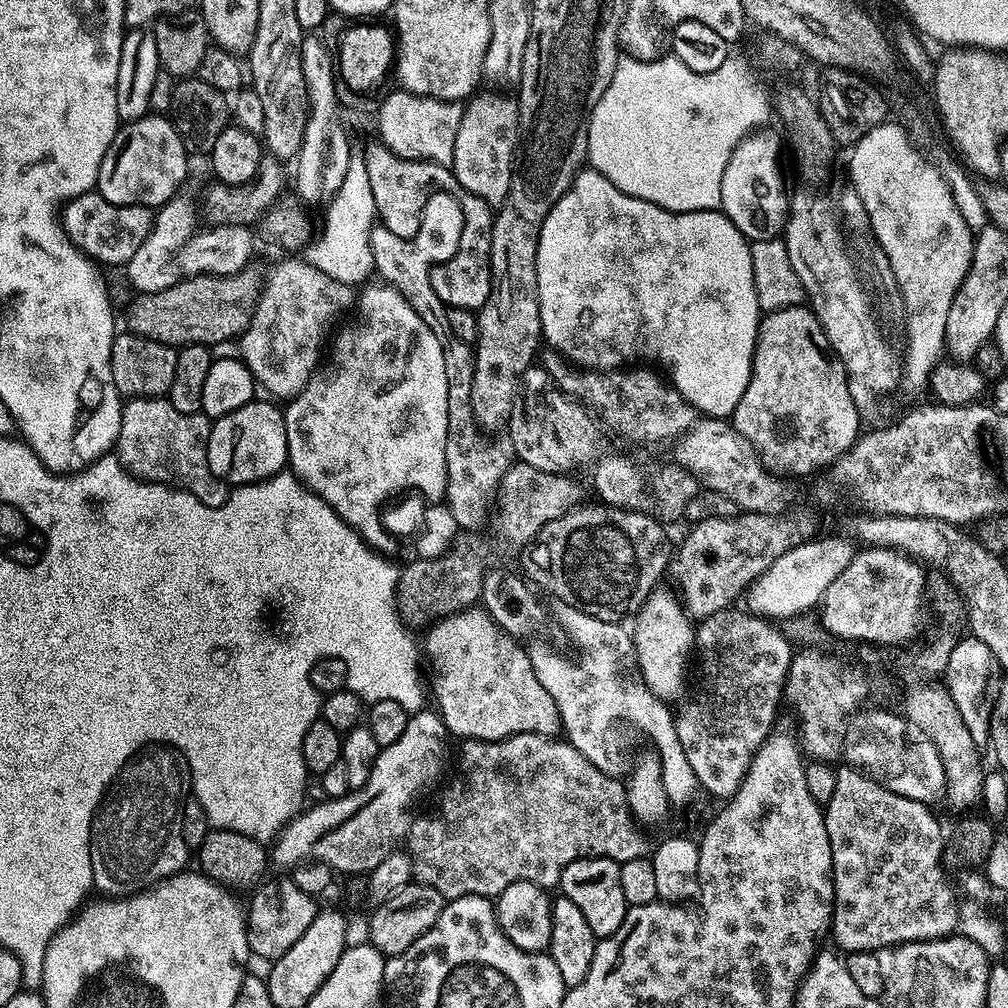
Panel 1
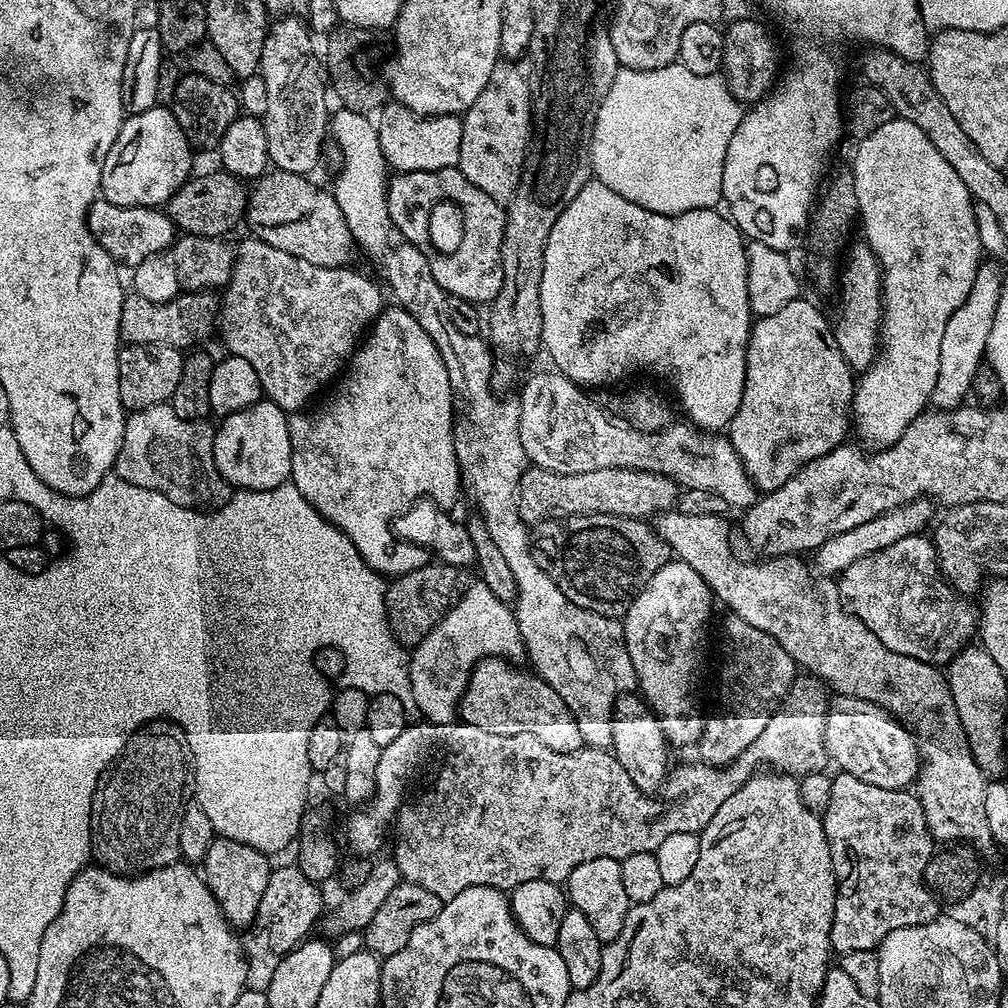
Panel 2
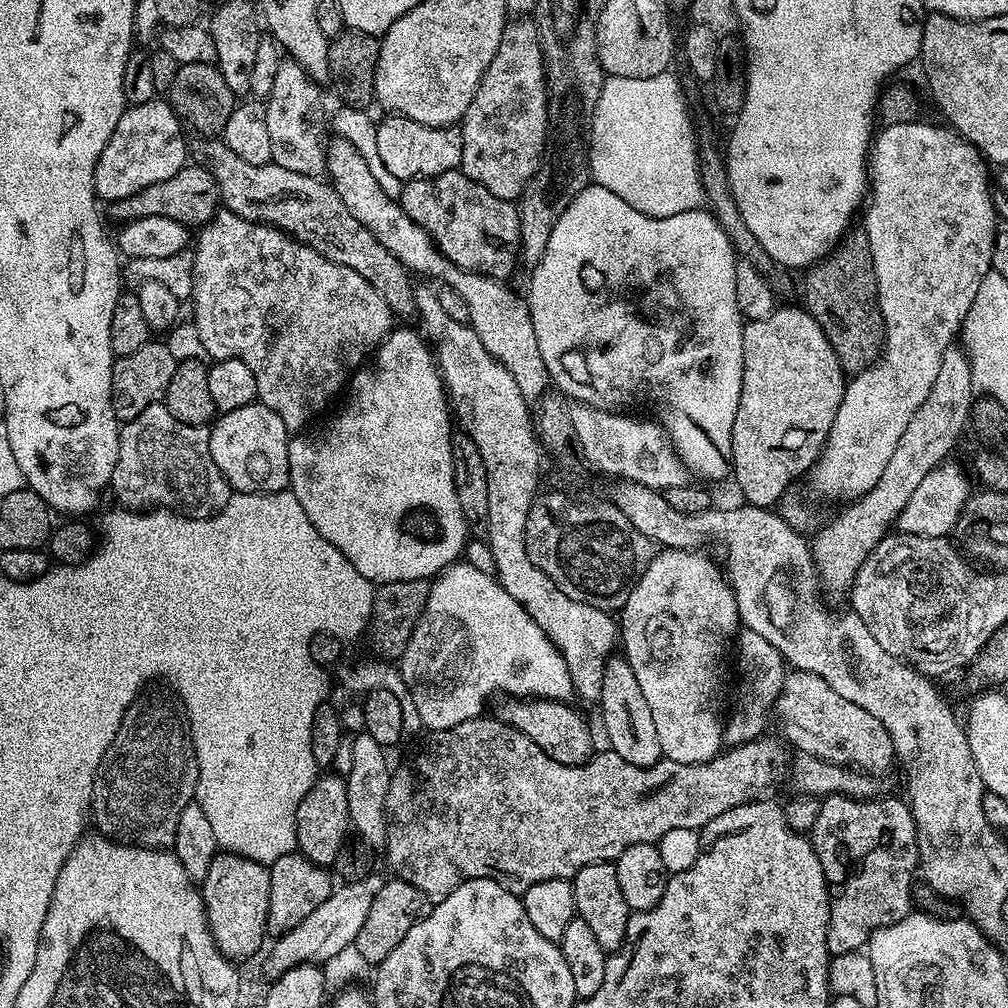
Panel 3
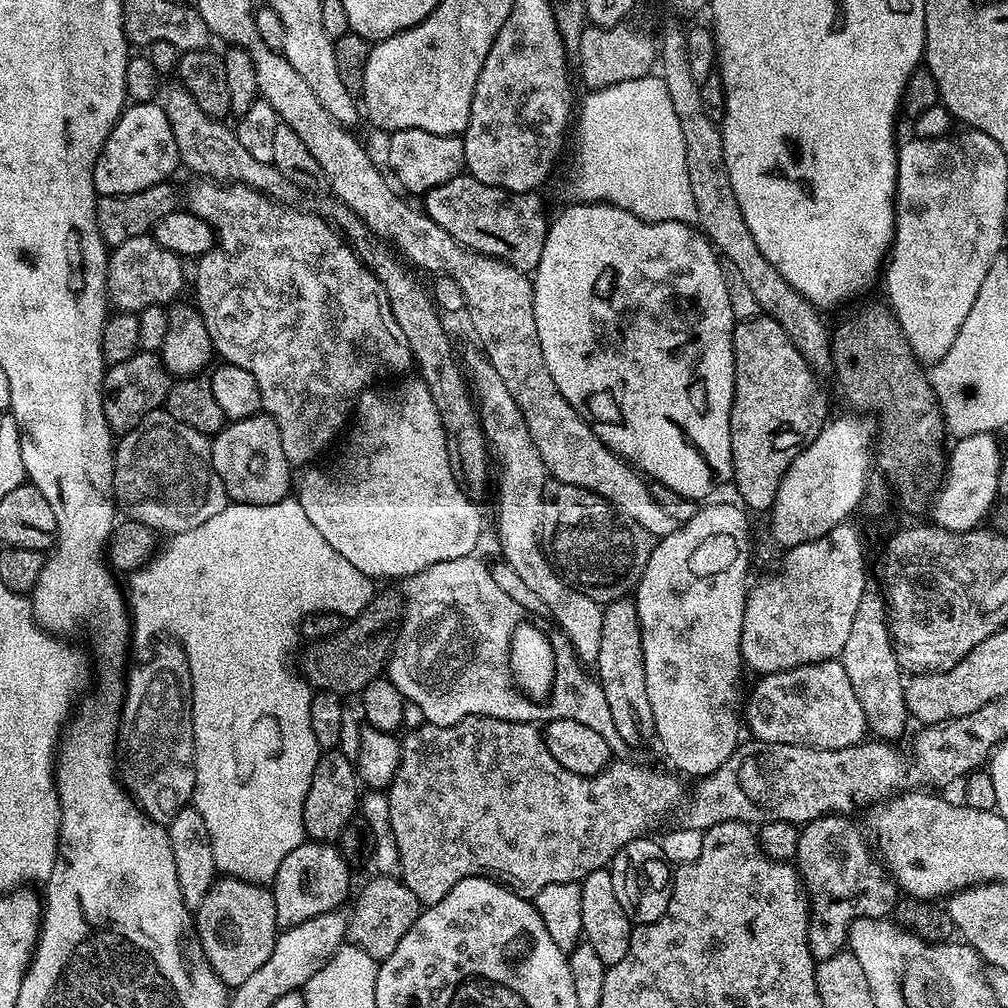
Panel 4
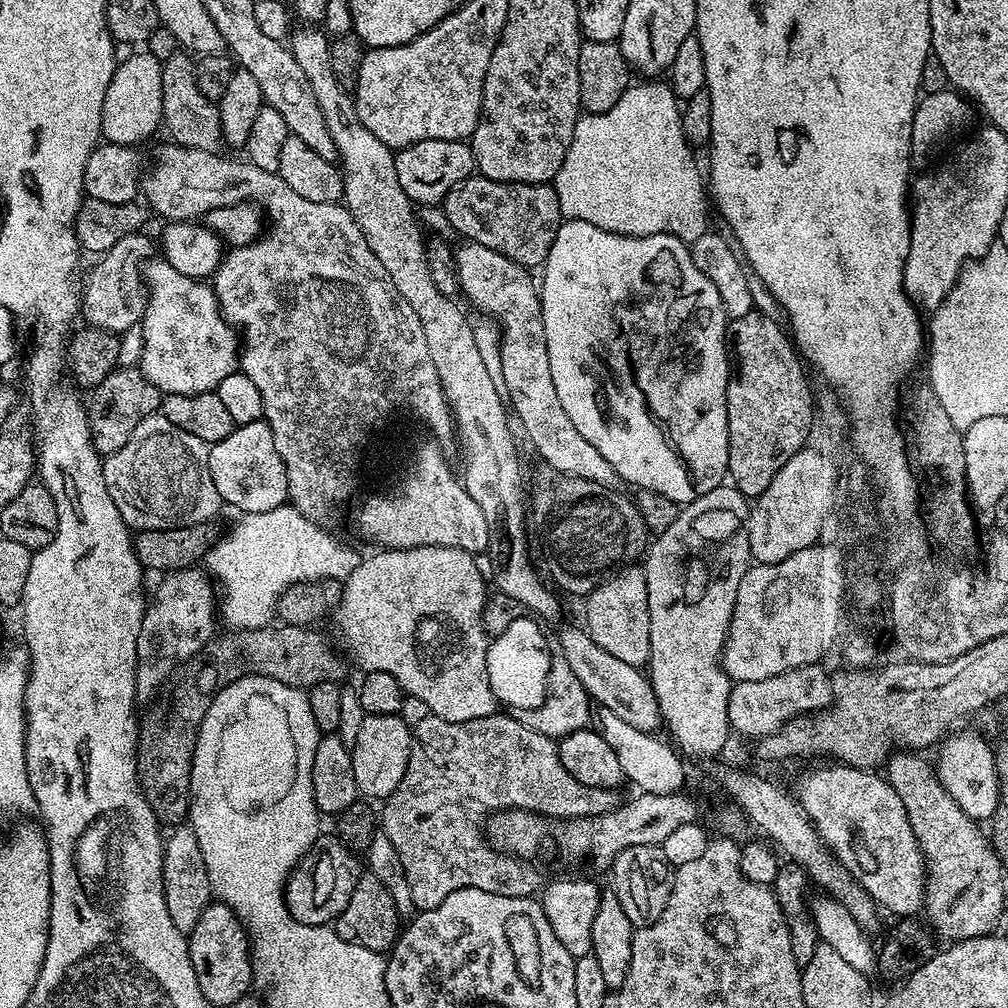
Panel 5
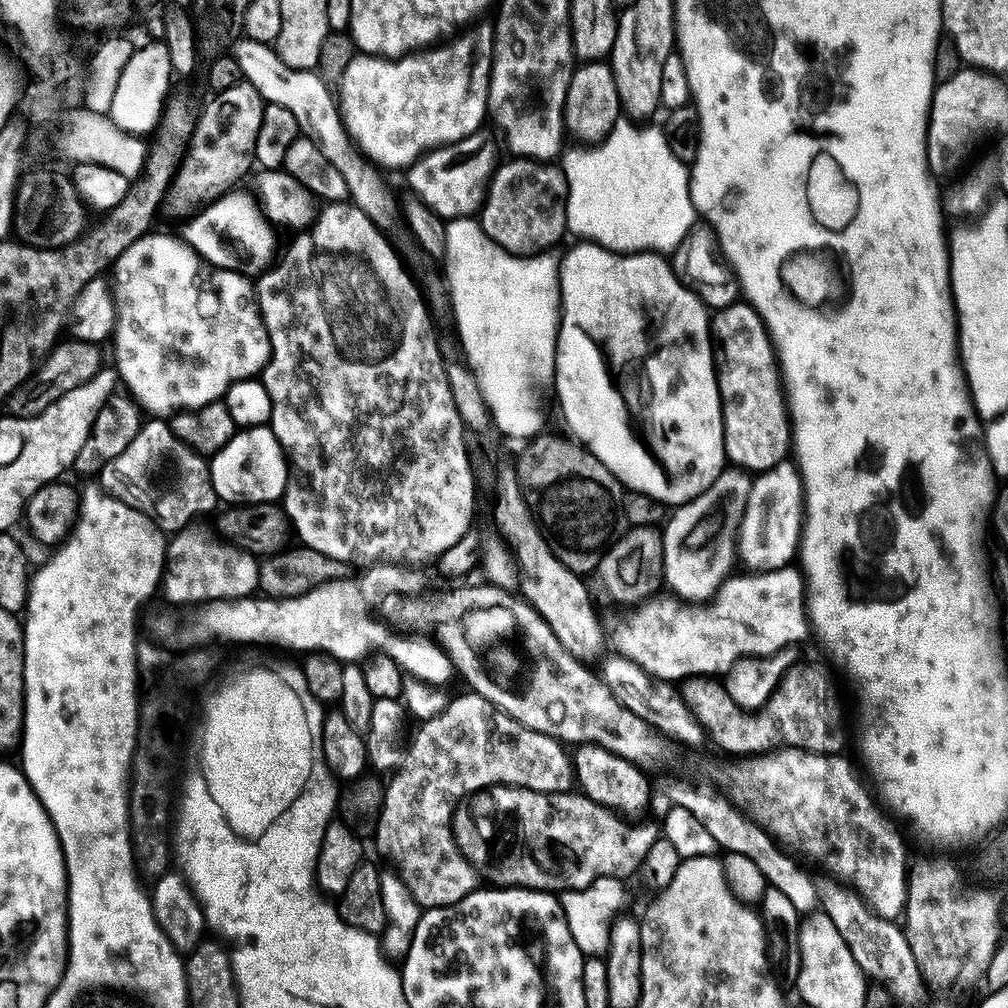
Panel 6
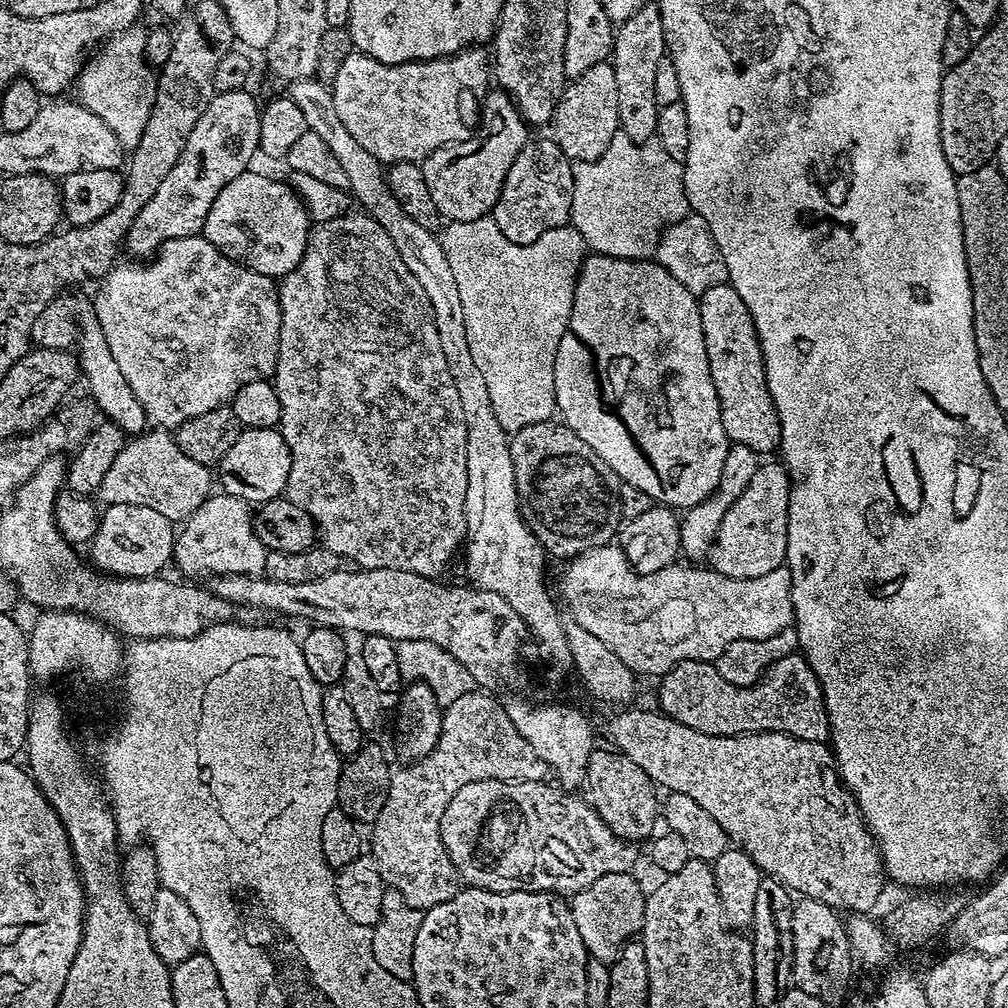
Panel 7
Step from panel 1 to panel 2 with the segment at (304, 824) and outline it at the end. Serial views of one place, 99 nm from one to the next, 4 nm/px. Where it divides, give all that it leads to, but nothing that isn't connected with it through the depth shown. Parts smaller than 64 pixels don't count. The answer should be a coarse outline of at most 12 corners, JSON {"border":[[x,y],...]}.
{"border":[[412,722],[378,758],[376,793],[344,824],[369,858],[431,754],[437,729]]}

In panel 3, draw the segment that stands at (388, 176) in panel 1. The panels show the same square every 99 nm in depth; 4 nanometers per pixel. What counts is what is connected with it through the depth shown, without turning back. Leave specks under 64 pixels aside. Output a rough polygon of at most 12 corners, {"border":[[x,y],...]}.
{"border":[[459,170],[410,180],[405,214],[465,272],[501,282],[520,210]]}

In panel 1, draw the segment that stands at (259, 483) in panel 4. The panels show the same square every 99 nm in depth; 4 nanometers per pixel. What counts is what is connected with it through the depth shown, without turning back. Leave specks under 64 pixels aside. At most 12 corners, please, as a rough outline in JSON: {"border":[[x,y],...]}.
{"border":[[254,398],[215,417],[210,470],[257,484],[288,464],[284,413]]}

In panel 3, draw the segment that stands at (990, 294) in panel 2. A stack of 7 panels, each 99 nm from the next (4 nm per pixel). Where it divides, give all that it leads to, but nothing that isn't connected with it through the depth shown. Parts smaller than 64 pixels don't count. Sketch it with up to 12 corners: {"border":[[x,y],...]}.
{"border":[[950,347],[882,478],[811,537],[847,593],[922,478],[969,427],[968,353]]}

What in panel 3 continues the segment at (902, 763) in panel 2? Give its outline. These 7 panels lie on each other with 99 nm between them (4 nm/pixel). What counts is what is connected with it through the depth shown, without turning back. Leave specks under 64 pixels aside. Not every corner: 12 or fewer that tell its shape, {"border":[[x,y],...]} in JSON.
{"border":[[789,671],[774,716],[801,753],[881,774],[893,733],[818,674]]}

